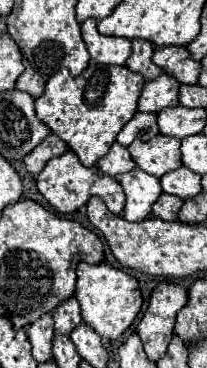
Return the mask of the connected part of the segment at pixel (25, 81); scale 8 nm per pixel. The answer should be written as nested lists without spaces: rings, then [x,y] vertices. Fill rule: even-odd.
[[[26,66],[26,70],[22,72],[22,76],[16,82],[16,88],[22,92],[28,92],[32,98],[40,98],[44,92],[44,80],[42,80],[42,76],[38,76],[34,72],[34,68]]]

